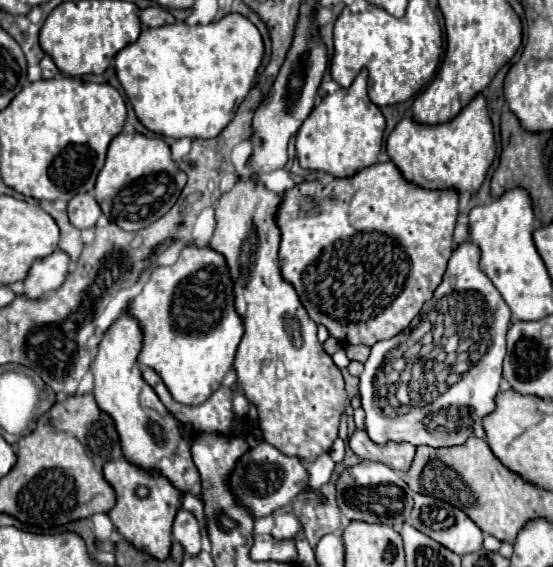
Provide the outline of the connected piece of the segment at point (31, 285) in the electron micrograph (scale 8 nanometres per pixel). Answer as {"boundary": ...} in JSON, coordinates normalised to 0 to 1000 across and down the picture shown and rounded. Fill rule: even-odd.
{"boundary":[[[112,441],[65,459],[43,494],[43,522],[54,529],[69,529],[76,519],[108,508],[108,501],[119,494],[123,466],[127,455]]]}

